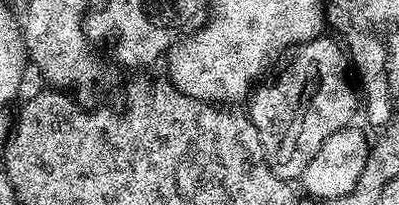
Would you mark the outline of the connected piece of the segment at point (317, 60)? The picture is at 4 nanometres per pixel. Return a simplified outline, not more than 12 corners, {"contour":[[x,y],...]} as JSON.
{"contour":[[322,34],[258,83],[247,115],[267,166],[300,181],[350,127],[359,92]]}

